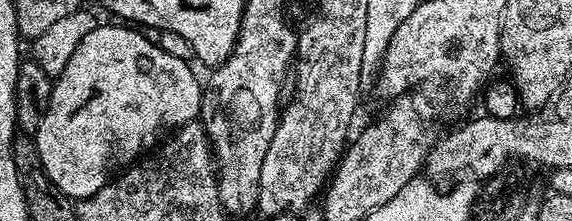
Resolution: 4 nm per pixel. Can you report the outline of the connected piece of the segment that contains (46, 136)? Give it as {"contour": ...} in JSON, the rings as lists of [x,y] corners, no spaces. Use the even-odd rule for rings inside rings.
{"contour":[[[95,24],[94,29],[88,31],[88,35],[84,35],[84,39],[80,39],[80,47],[76,47],[76,52],[72,54],[72,59],[68,59],[68,67],[64,67],[62,74],[53,82],[54,90],[50,96],[46,114],[37,133],[33,134],[34,144],[38,146],[40,163],[48,175],[48,179],[62,194],[71,199],[81,199],[100,191],[100,187],[104,187],[110,182],[115,174],[125,170],[127,166],[137,162],[143,156],[144,150],[142,148],[146,148],[146,151],[153,150],[159,144],[160,139],[165,138],[167,134],[182,125],[195,120],[202,111],[204,85],[201,80],[198,82],[197,75],[190,70],[191,62],[189,60],[182,60],[173,55],[168,55],[168,52],[162,50],[150,37],[145,37],[137,28],[131,27],[129,24],[114,24],[118,25]]]}

